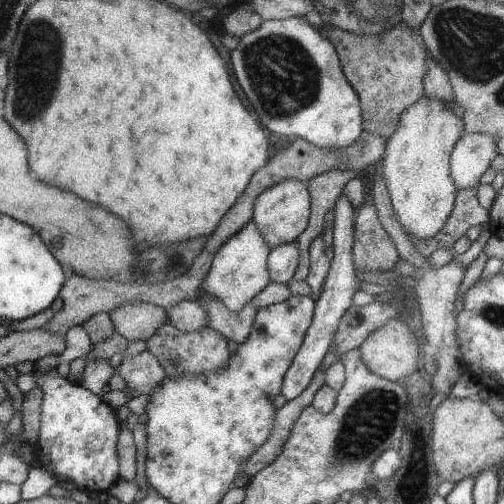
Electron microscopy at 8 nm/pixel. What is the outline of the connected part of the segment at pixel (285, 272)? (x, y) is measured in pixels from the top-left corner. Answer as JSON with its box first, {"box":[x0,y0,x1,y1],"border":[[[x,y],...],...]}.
{"box":[268,240,299,284],"border":[[[297,240],[275,246],[268,254],[269,278],[273,282],[288,284],[297,268],[297,262],[299,262]]]}

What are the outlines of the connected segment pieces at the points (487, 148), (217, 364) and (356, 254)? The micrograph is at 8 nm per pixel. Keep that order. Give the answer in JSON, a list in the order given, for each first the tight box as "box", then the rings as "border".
[{"box":[450,133,496,190],"border":[[[464,133],[453,146],[450,158],[451,177],[456,190],[478,185],[479,177],[495,158],[496,143],[489,134]]]},{"box":[143,322,231,378],"border":[[[165,322],[143,343],[159,361],[166,378],[179,378],[188,373],[201,374],[201,372],[211,372],[211,370],[223,370],[231,356],[227,349],[227,339],[210,326],[203,326],[193,332],[185,332]]]},{"box":[351,200,398,272],"border":[[[373,200],[372,204],[363,203],[355,214],[351,254],[354,268],[361,272],[383,272],[398,258],[379,222]]]}]

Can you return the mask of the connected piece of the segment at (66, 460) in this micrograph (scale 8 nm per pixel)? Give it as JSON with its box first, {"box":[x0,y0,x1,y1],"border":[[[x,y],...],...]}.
{"box":[33,368,121,492],"border":[[[57,368],[35,374],[36,384],[44,390],[43,416],[37,446],[33,448],[34,466],[51,472],[63,486],[85,492],[105,492],[120,478],[119,434],[121,422],[117,412],[102,396],[83,388],[79,382],[61,377]]]}

